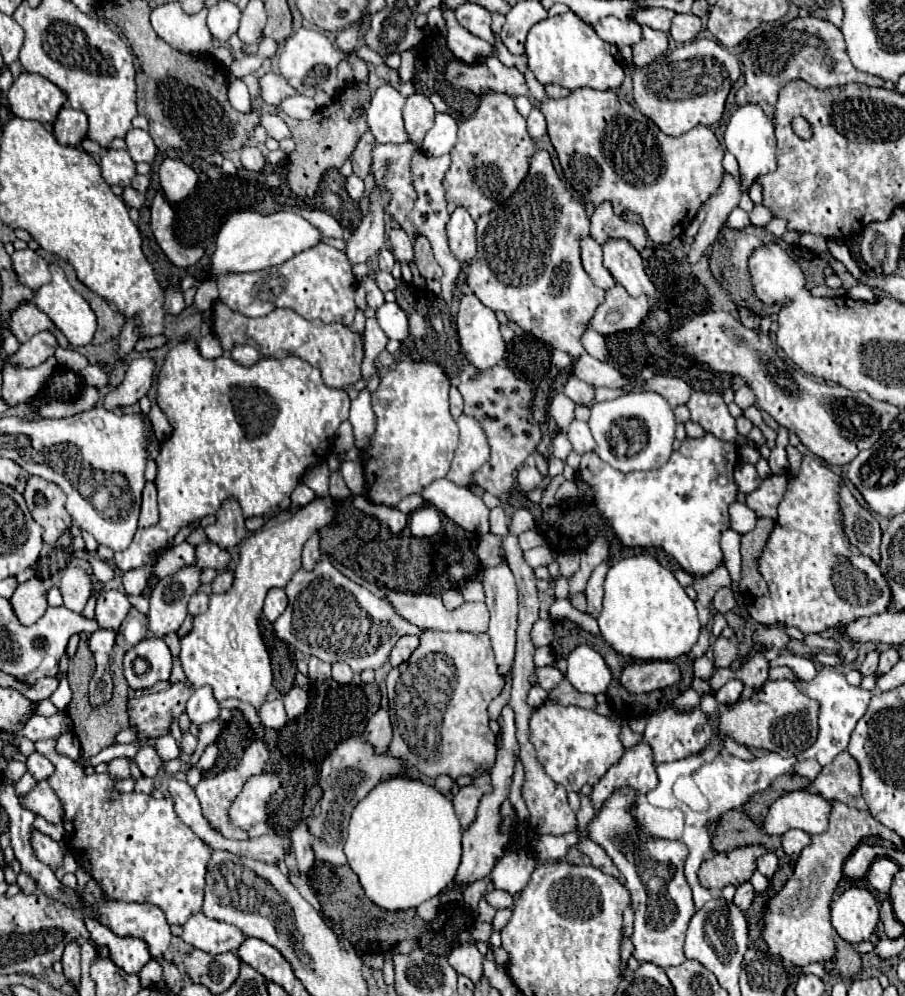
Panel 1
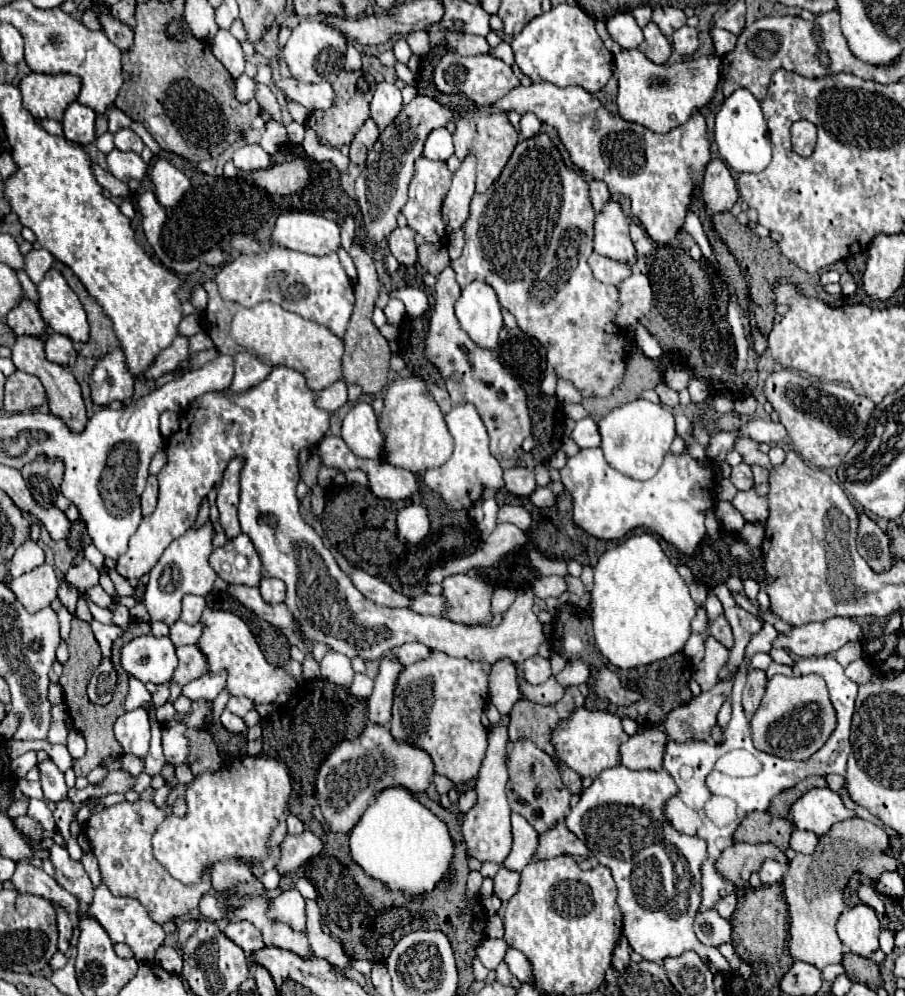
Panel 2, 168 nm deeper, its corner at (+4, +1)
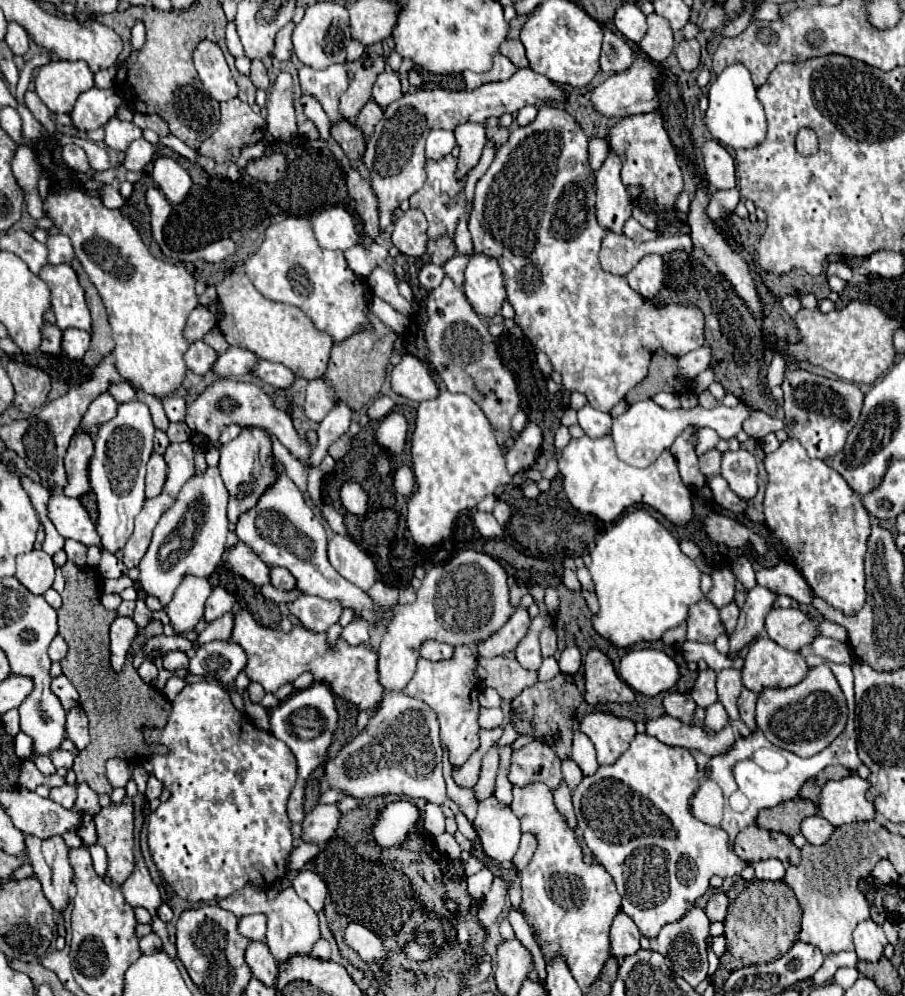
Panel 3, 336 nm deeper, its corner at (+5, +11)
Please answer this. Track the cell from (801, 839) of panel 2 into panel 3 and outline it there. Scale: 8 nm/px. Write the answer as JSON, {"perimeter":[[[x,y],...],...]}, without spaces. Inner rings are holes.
{"perimeter":[[[811,816],[811,818],[805,818],[803,824],[801,824],[801,834],[807,838],[809,844],[825,844],[831,834],[833,834],[835,826],[829,824],[823,816]]]}

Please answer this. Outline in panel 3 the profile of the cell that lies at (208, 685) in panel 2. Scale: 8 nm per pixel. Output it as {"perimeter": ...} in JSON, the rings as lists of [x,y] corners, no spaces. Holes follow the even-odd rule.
{"perimeter":[[[213,640],[195,650],[189,670],[195,676],[213,676],[225,684],[233,684],[245,668],[245,650],[231,640]]]}

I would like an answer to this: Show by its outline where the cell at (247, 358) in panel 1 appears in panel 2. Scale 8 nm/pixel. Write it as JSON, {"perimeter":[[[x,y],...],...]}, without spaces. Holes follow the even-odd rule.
{"perimeter":[[[238,352],[234,356],[234,368],[236,368],[236,372],[234,372],[234,380],[230,384],[230,390],[234,390],[234,392],[242,392],[242,390],[248,390],[250,386],[256,386],[272,370],[272,366],[260,362],[250,352]]]}

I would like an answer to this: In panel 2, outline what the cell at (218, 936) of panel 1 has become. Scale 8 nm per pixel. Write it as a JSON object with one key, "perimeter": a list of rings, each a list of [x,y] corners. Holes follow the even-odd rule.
{"perimeter":[[[250,922],[228,924],[228,926],[224,928],[224,934],[226,934],[232,942],[236,942],[236,944],[244,950],[246,956],[264,946],[262,936],[258,934],[258,930],[254,930],[254,926],[250,926]]]}

